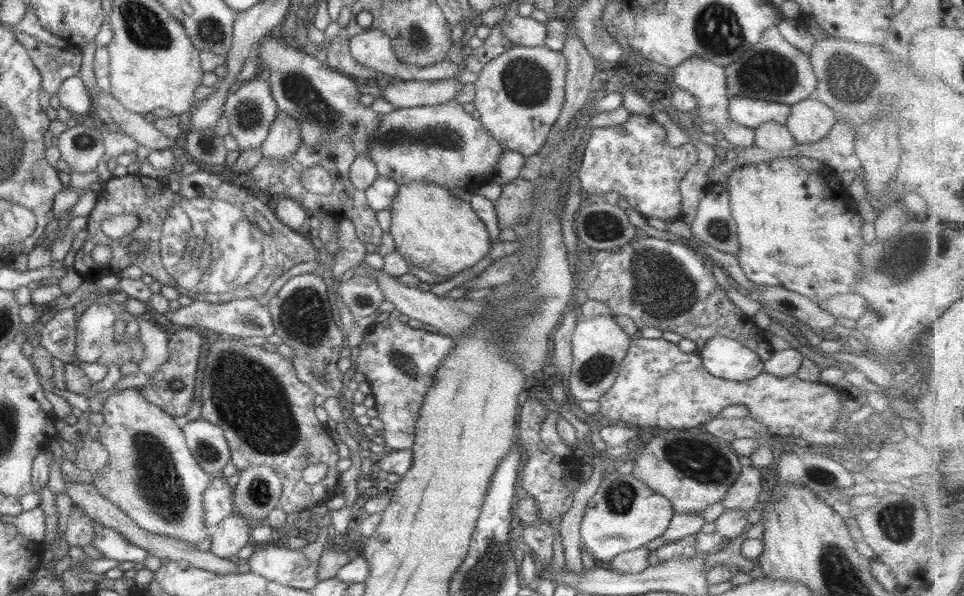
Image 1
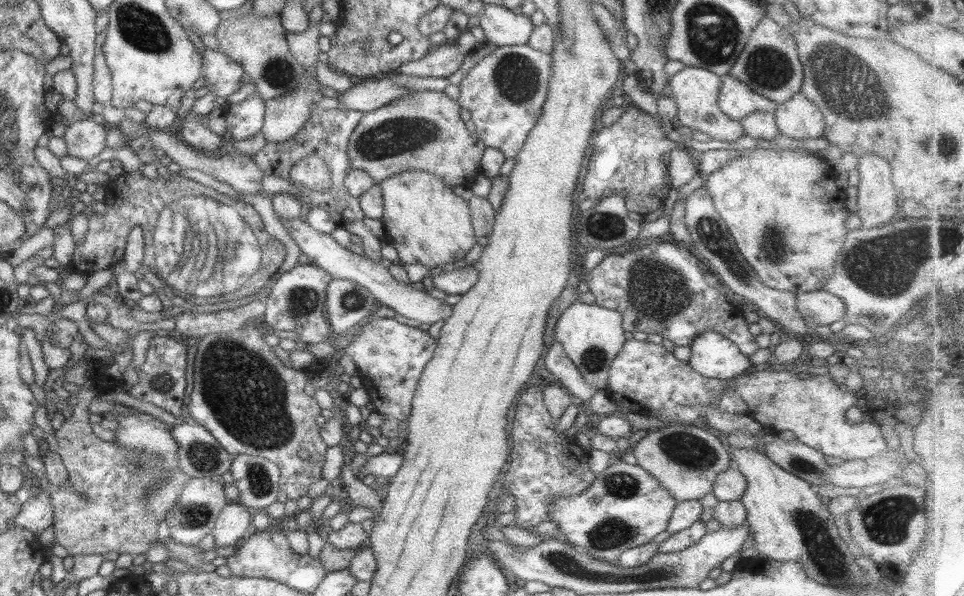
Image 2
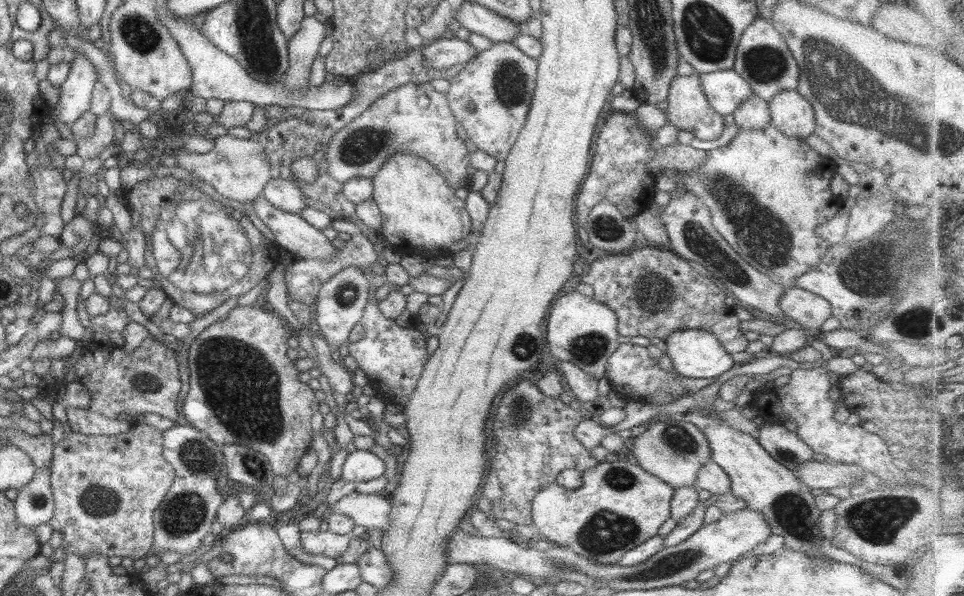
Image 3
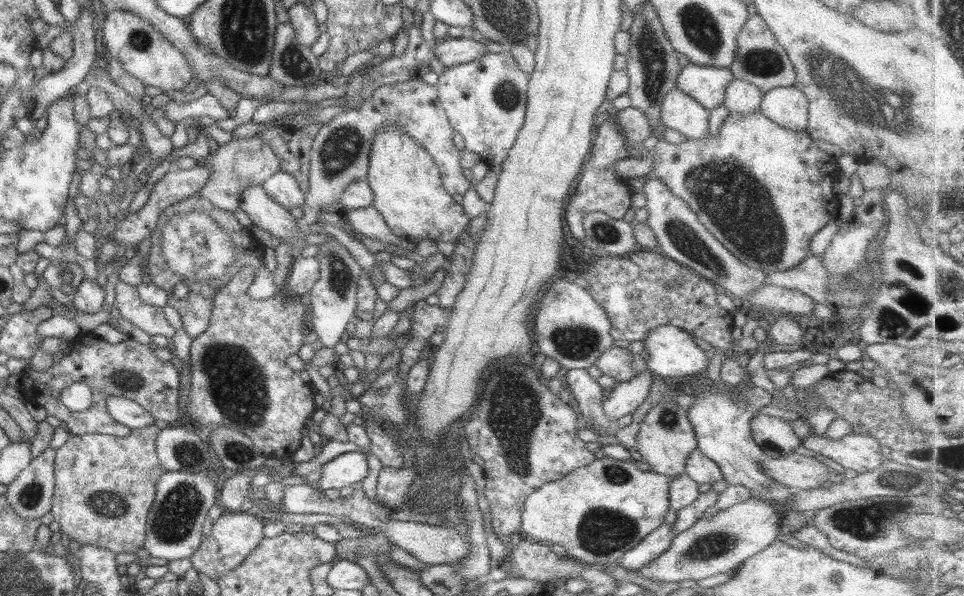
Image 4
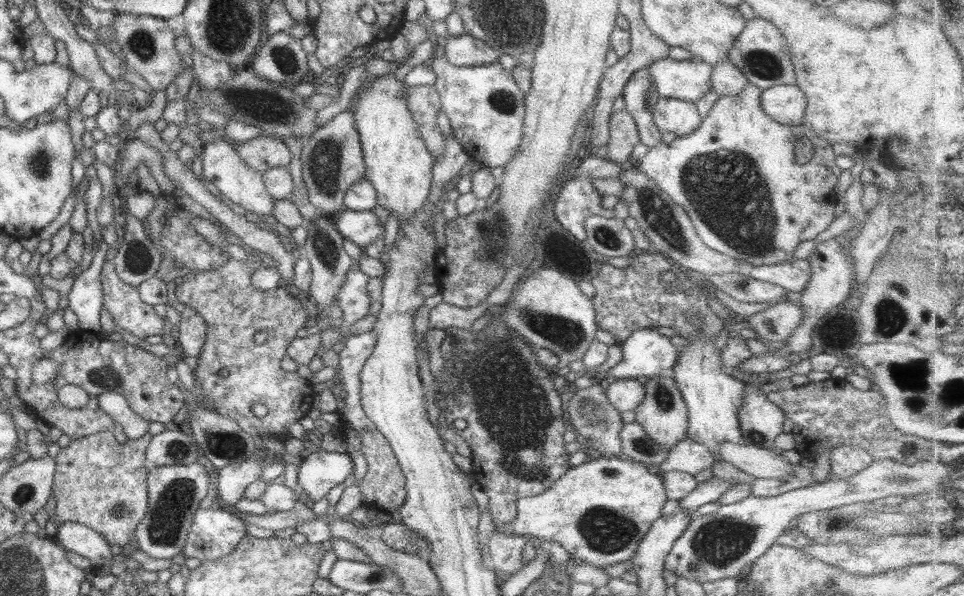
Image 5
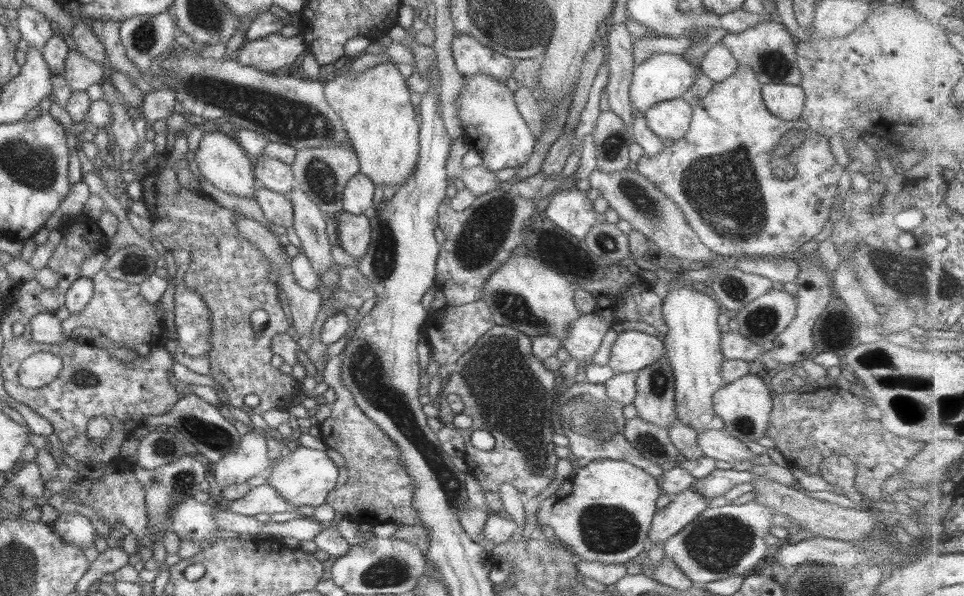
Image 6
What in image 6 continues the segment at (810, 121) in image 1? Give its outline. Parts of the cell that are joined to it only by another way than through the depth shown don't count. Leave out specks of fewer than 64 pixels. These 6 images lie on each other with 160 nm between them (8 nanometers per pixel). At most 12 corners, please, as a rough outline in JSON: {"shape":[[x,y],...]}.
{"shape":[[797,85],[760,86],[763,106],[775,118],[800,118],[804,92]]}

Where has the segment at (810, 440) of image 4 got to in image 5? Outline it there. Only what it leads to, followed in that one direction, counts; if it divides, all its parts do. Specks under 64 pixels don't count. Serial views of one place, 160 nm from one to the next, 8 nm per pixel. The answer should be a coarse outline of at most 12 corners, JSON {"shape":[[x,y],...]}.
{"shape":[[841,445],[829,452],[827,479],[839,480],[872,463],[857,445]]}

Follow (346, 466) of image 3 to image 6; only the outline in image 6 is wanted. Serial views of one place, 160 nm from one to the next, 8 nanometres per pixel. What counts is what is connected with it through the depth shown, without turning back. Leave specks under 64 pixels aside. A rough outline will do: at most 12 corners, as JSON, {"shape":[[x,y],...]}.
{"shape":[[325,450],[270,461],[269,485],[301,517],[334,488]]}

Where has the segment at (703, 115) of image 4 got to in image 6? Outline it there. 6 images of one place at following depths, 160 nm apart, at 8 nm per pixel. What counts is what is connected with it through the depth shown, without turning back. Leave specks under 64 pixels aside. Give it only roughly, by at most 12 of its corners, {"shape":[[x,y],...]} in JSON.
{"shape":[[681,97],[642,112],[660,139],[676,141],[688,129],[691,105]]}

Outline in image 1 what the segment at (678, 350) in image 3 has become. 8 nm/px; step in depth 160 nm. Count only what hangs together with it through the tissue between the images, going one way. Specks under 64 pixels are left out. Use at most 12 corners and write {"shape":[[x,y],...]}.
{"shape":[[715,336],[701,350],[715,378],[743,382],[762,360],[734,339]]}

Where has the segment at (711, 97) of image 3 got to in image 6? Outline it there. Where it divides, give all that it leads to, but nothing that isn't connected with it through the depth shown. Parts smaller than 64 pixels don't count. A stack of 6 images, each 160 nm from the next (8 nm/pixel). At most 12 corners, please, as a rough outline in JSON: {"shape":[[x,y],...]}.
{"shape":[[654,54],[632,69],[632,109],[680,97],[696,78],[690,61]]}

